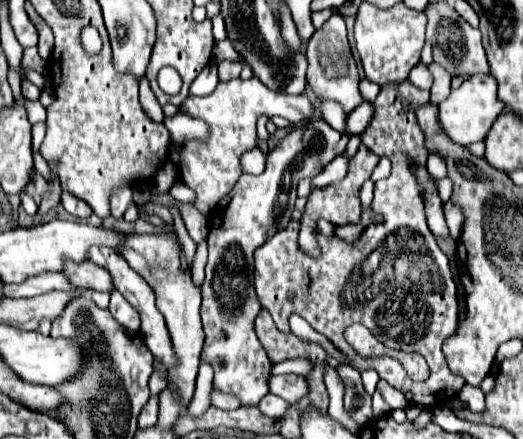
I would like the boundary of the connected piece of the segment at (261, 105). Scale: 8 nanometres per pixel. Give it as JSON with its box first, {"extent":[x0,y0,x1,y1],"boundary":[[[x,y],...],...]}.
{"extent":[176,77,312,215],"boundary":[[[256,77],[248,81],[232,79],[232,81],[218,83],[212,95],[204,95],[204,97],[190,95],[180,105],[180,109],[196,119],[206,121],[210,127],[210,135],[206,141],[190,139],[184,143],[184,149],[180,151],[180,163],[176,169],[178,179],[182,177],[180,181],[184,181],[184,185],[188,185],[196,193],[194,207],[204,215],[208,215],[218,205],[218,201],[226,197],[230,189],[234,187],[234,183],[240,179],[242,175],[240,157],[246,151],[256,147],[256,141],[258,141],[256,119],[260,115],[268,115],[268,117],[280,115],[280,117],[286,117],[294,125],[304,123],[306,119],[312,117],[312,105],[306,95],[286,95],[286,93],[270,91]]]}

